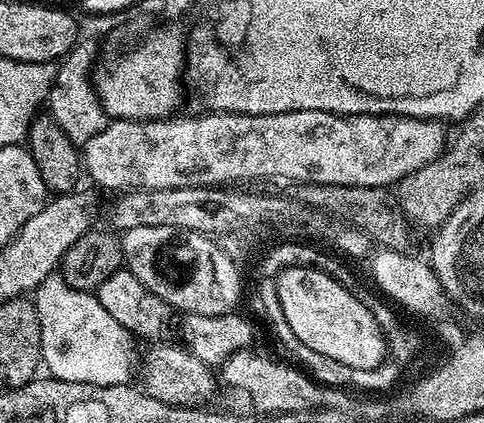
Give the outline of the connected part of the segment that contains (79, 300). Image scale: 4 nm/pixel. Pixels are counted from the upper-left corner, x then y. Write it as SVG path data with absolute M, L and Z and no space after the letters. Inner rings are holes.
M56 272L51 273L34 291L33 301L39 316L42 363L44 367L47 366L52 379L93 385L93 376L97 376L97 385L105 387L117 387L130 381L125 372L133 374L135 370L132 335L104 310L94 293L77 291L67 286L64 278Z

